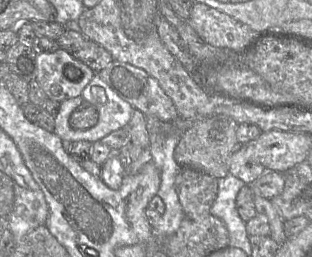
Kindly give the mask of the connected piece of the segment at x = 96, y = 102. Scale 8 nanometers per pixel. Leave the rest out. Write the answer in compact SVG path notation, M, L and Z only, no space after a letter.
M95 74L83 89L83 101L92 104L98 111L98 122L94 129L82 131L70 130L66 126L66 133L55 133L62 141L100 141L109 133L123 128L131 119L134 108L120 98L100 77Z

